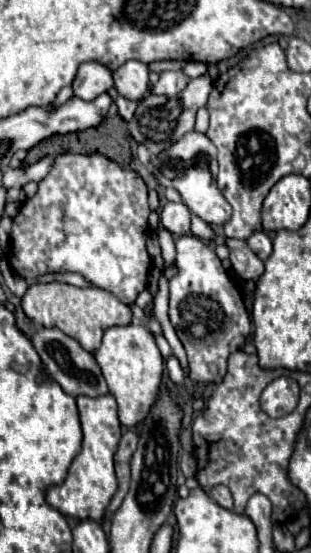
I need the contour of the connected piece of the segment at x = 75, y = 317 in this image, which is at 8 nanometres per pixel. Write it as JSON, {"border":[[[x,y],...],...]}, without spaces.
{"border":[[[47,282],[47,284],[31,284],[27,292],[21,298],[23,312],[27,314],[29,320],[43,324],[45,328],[59,328],[67,336],[79,340],[79,344],[95,352],[101,344],[103,332],[113,326],[113,324],[131,324],[133,314],[127,304],[119,302],[111,292],[101,290],[101,288],[77,288],[65,282]]]}

